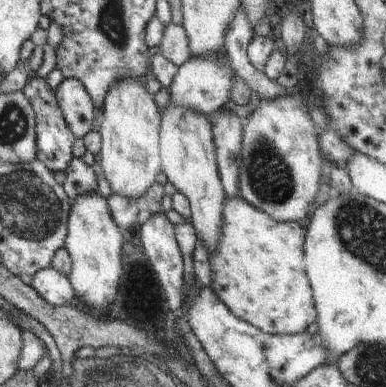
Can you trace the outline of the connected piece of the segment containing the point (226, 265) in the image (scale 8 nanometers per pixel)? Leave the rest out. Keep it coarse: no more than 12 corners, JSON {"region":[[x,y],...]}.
{"region":[[223,203],[211,285],[267,334],[317,318],[305,230]]}

